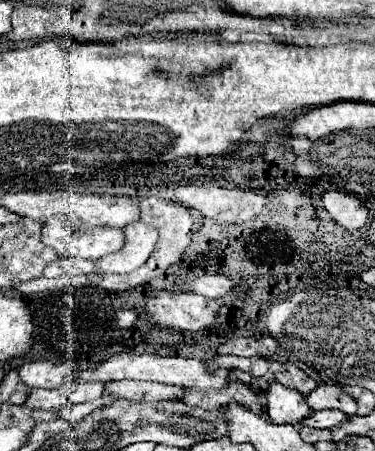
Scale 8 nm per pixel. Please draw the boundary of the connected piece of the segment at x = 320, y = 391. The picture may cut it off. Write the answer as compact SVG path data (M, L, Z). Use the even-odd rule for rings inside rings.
M321 384L317 386L309 396L307 396L307 404L311 406L311 410L327 410L327 408L337 408L349 416L353 416L357 412L357 404L353 400L353 396L343 388L343 386L327 386Z

